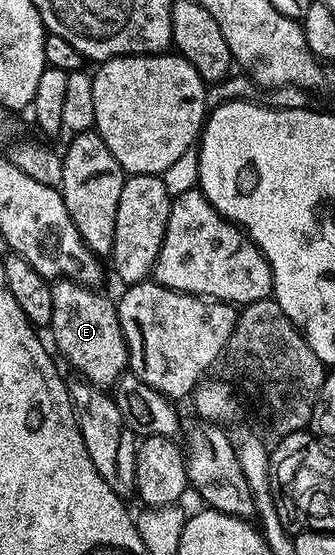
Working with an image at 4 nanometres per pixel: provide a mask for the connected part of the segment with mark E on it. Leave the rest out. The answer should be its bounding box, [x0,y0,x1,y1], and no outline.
[49,280,129,390]

